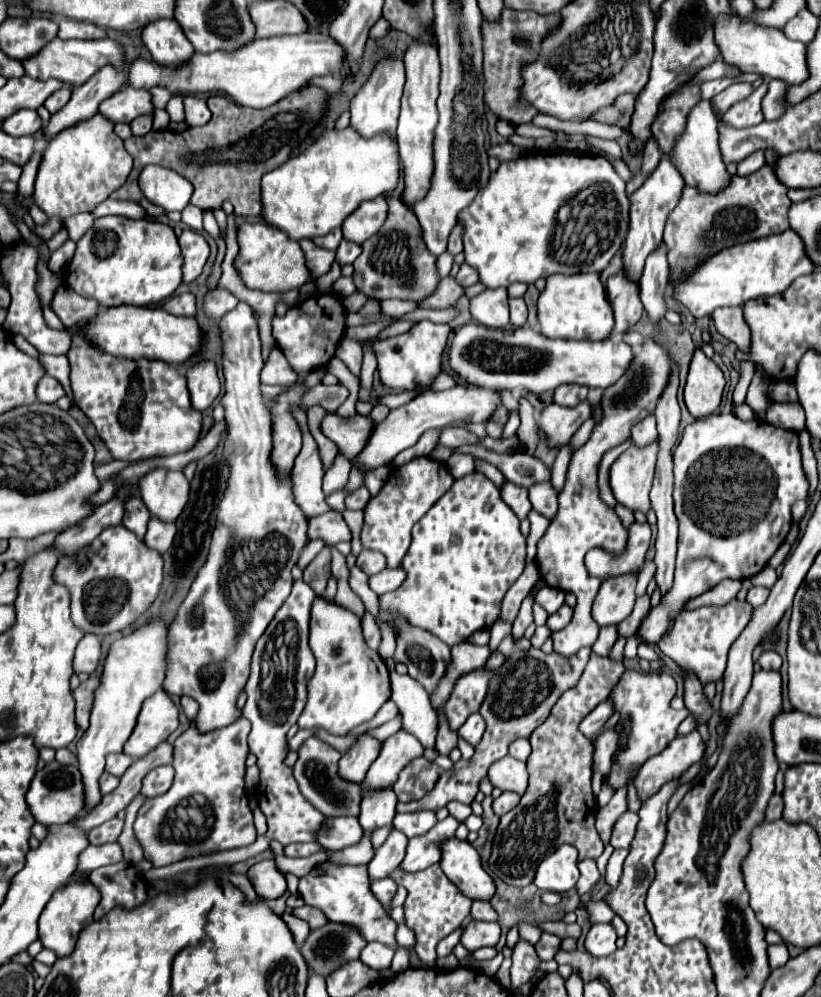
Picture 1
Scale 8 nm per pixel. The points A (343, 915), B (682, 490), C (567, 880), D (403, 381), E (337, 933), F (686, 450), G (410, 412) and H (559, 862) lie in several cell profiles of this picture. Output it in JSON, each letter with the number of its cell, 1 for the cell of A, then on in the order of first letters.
{"A":1,"B":2,"C":3,"D":4,"E":5,"F":2,"G":6,"H":3}

